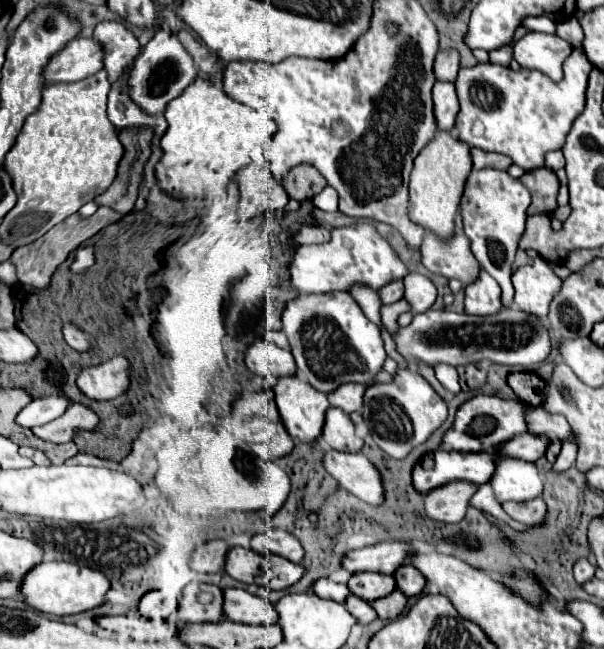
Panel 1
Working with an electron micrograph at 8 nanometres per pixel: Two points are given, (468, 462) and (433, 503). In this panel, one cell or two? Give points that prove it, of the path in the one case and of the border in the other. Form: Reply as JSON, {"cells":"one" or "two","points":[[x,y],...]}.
{"cells":"two","points":[[423,494],[430,493],[430,491],[433,491],[433,488],[453,483],[455,480],[466,480],[468,483],[478,486]]}

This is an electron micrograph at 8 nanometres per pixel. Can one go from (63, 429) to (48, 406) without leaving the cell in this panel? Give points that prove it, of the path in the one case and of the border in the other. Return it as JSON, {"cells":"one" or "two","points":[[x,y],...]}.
{"cells":"two","points":[[40,426],[45,425],[46,423],[50,423],[50,421],[54,421],[54,419],[61,417],[71,404]]}

